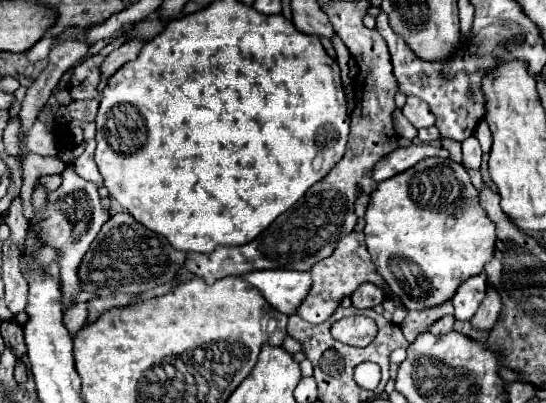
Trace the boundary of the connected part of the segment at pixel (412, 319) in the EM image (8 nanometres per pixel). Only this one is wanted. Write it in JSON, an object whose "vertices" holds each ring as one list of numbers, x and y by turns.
{"vertices":[[446,301,446,305,438,305,434,309,426,309,422,313,414,313,414,311,408,311,406,319,402,321,400,329,404,333,404,337,412,343,420,333,428,331,428,327,432,323,436,323,438,319,442,319,444,315,452,315,454,313,454,307,450,301]]}

